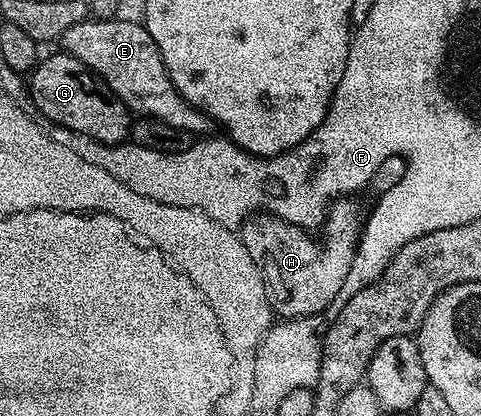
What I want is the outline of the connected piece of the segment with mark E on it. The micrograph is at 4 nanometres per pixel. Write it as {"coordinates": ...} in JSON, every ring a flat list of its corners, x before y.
{"coordinates":[[87,19,76,23,76,27,68,27,60,39,60,45,67,53,71,53,80,63,84,63,97,75,106,86,116,94,118,98,126,104,126,108,131,114,143,117,155,117,164,123,168,123,177,129,183,129,195,135,202,135,207,132,206,128,211,128,212,122,206,114,193,109,186,100,178,94,176,87,172,83,168,71,162,62,160,51,148,35,145,24,134,21,118,21,119,19]]}

